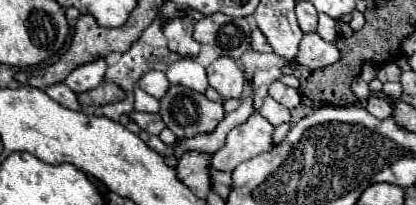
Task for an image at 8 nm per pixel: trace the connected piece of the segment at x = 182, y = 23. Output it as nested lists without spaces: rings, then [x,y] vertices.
[[[188,17],[172,19],[170,23],[166,23],[162,29],[168,39],[166,47],[182,57],[196,57],[200,53],[200,43],[192,39],[192,29],[194,23]]]

